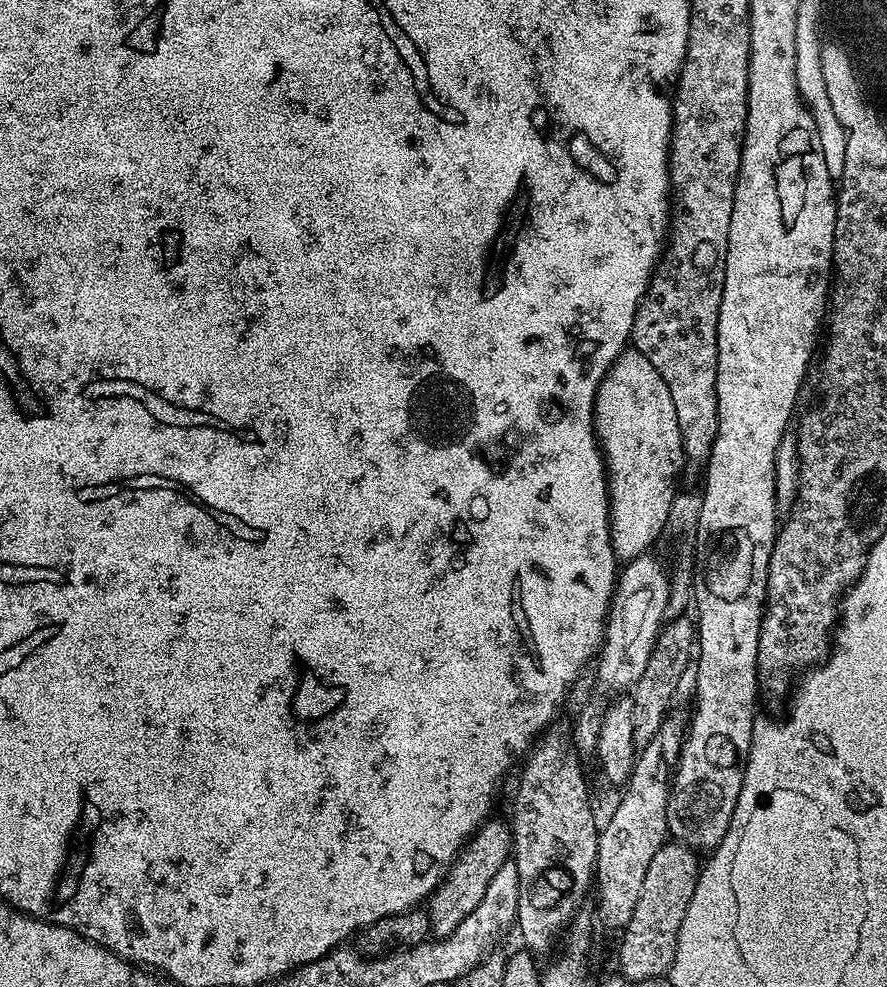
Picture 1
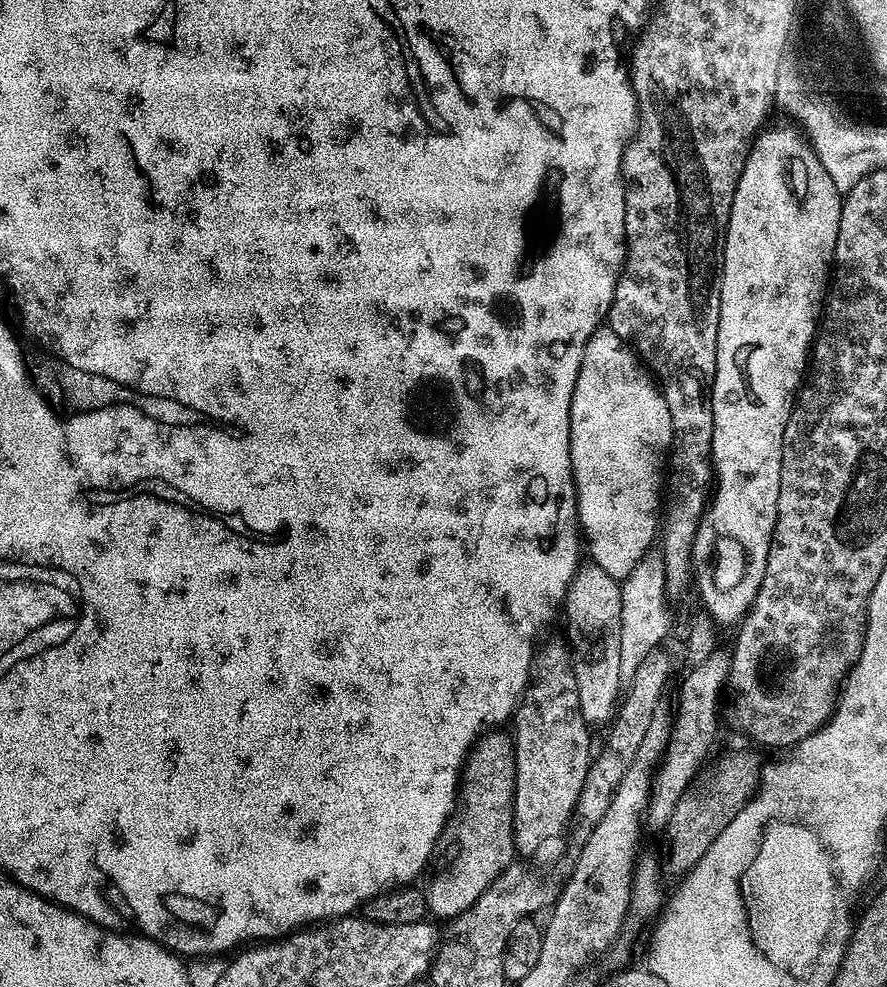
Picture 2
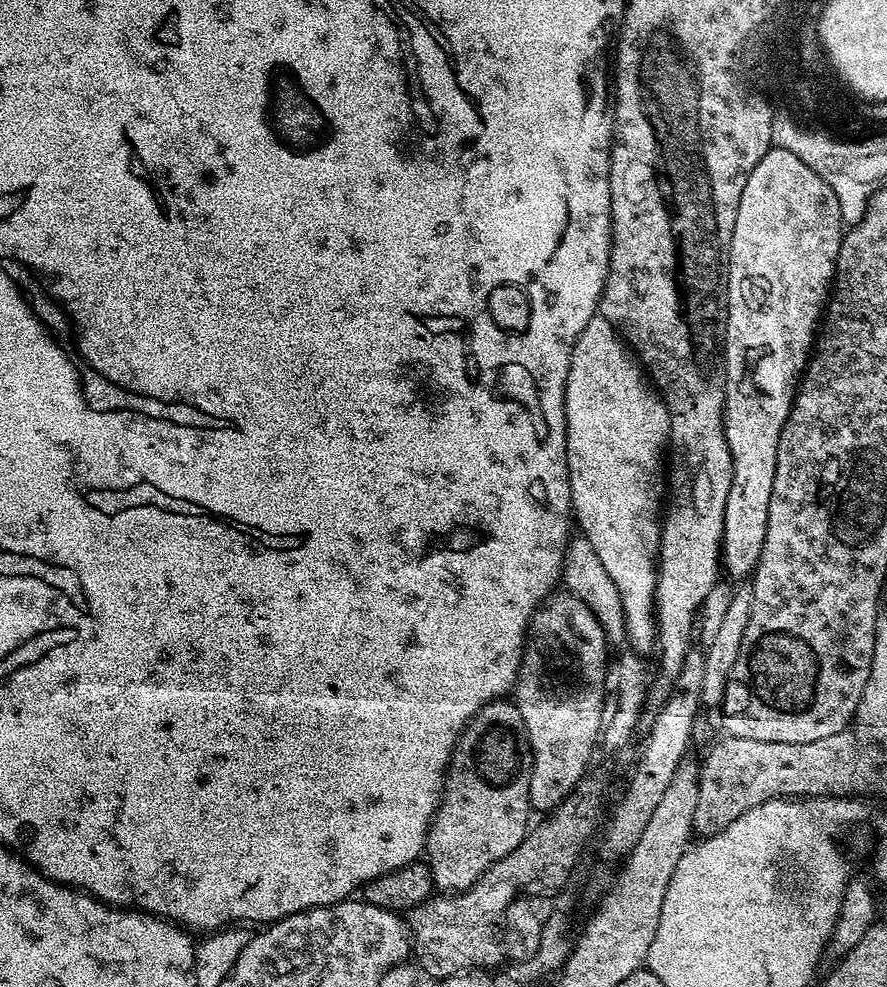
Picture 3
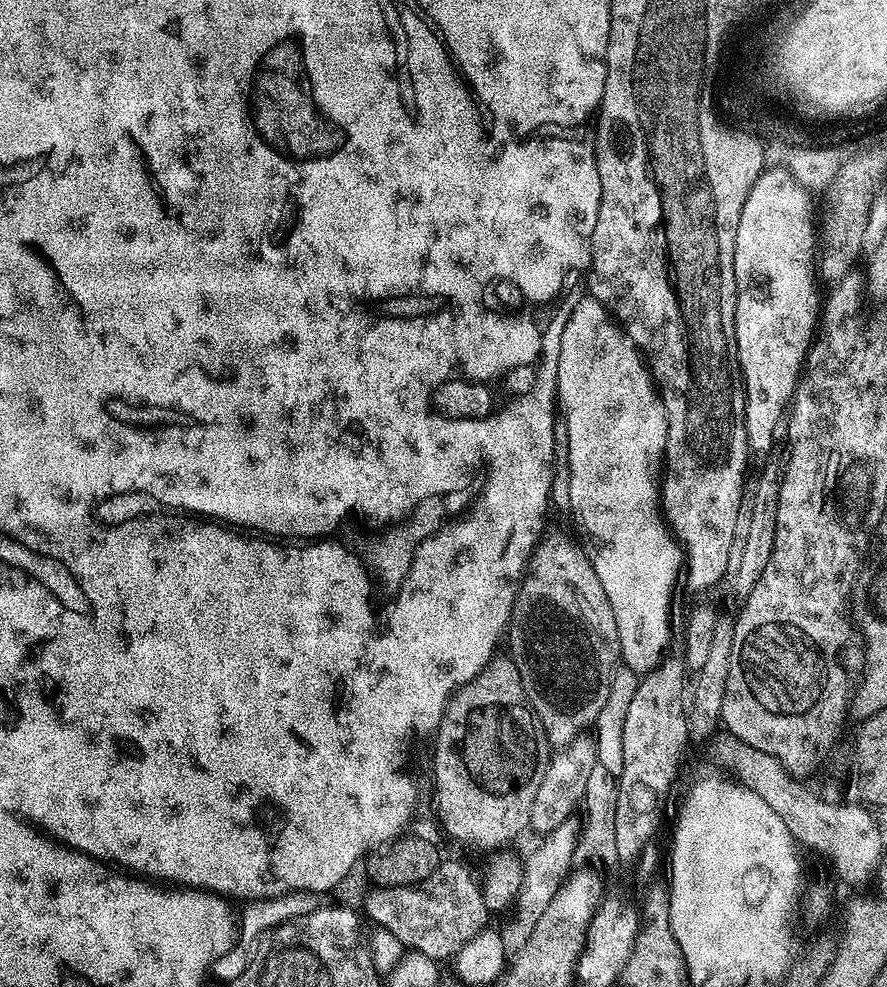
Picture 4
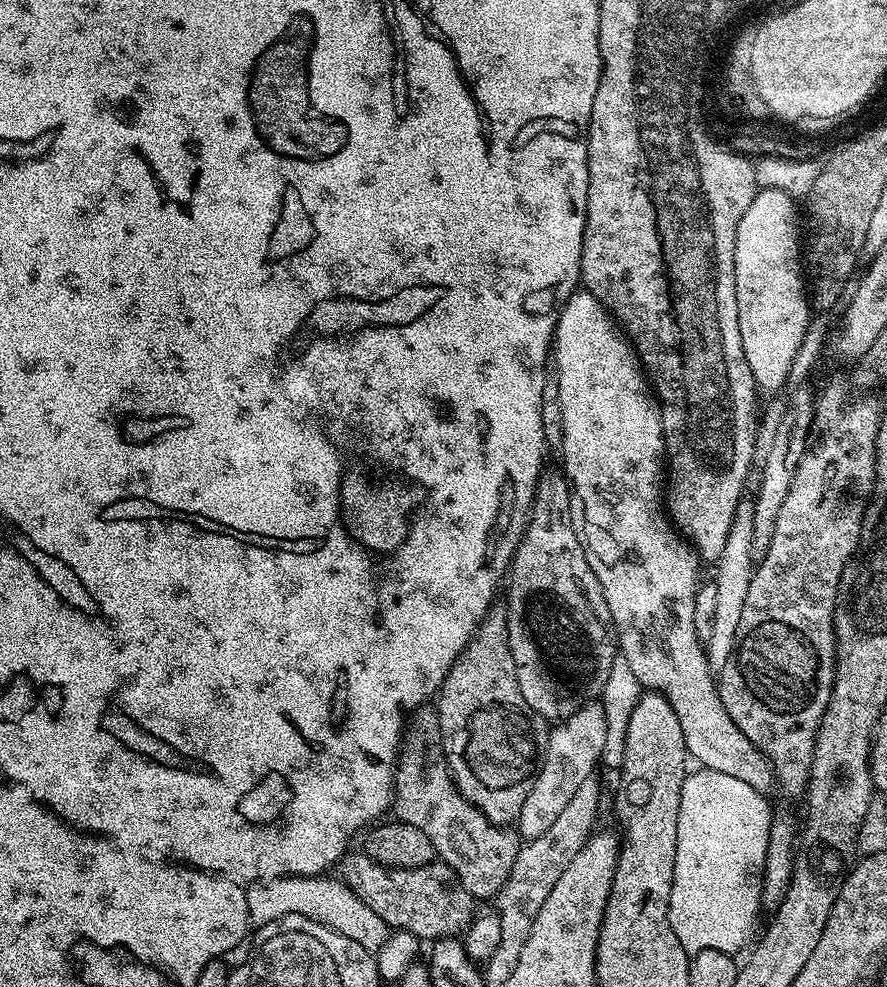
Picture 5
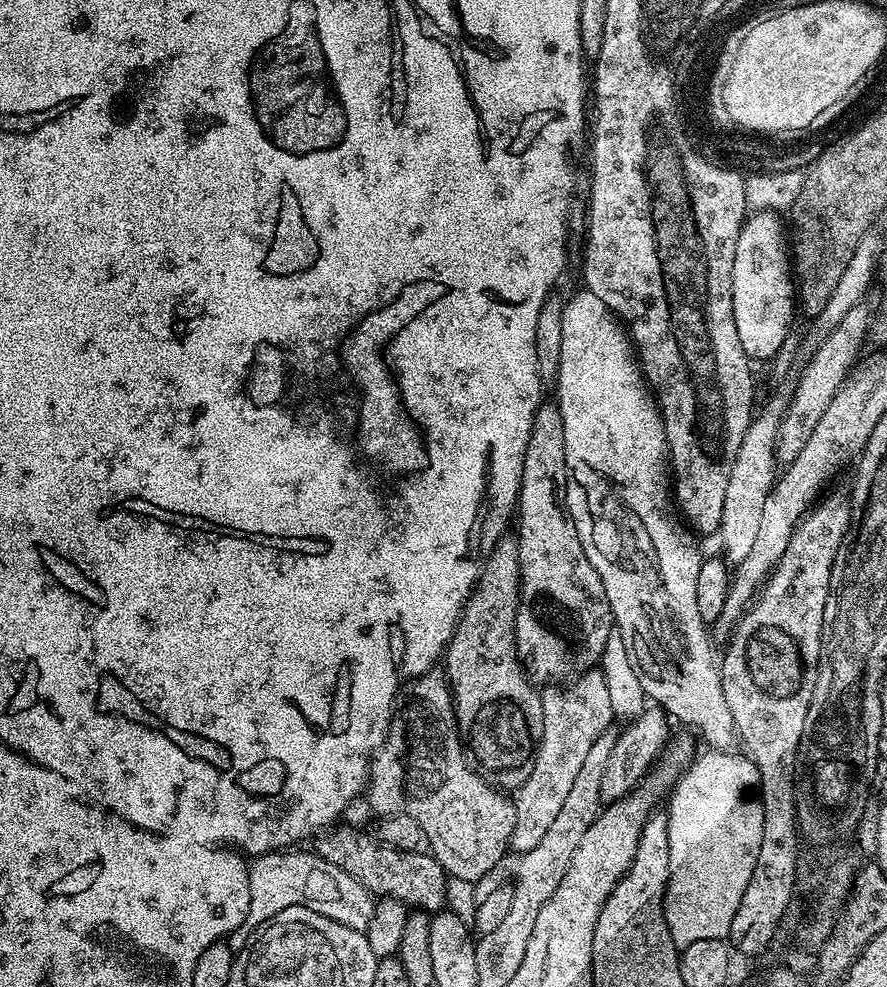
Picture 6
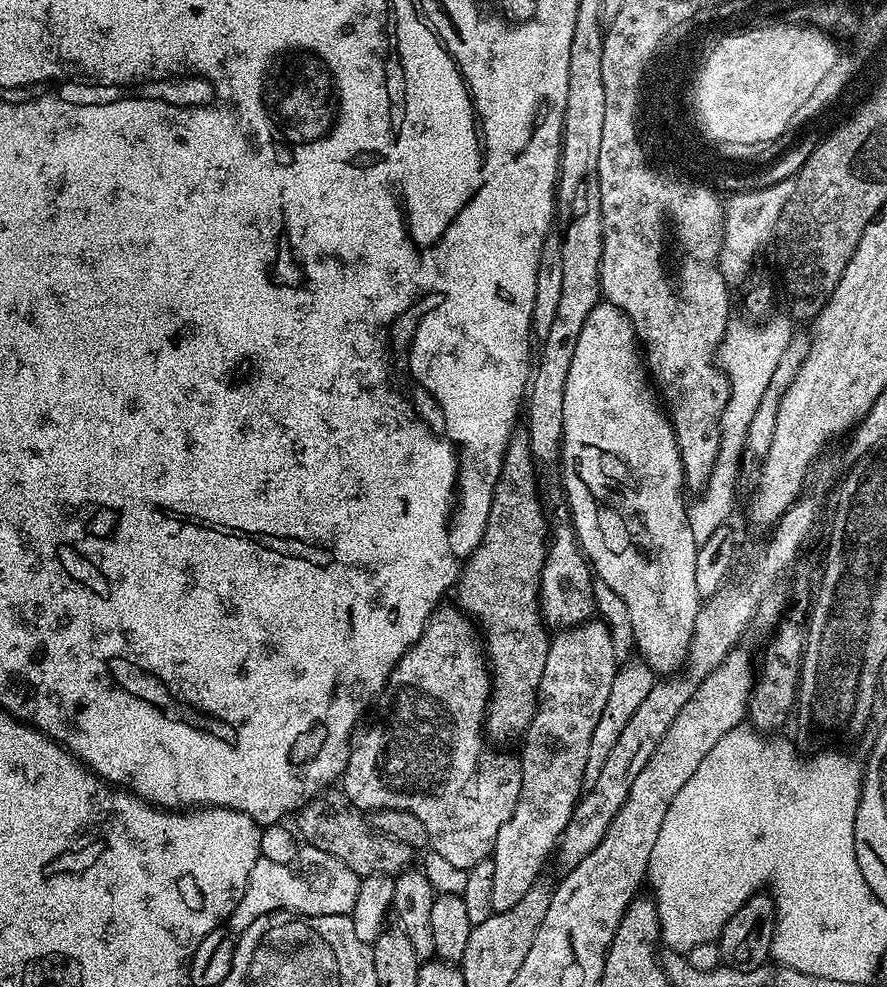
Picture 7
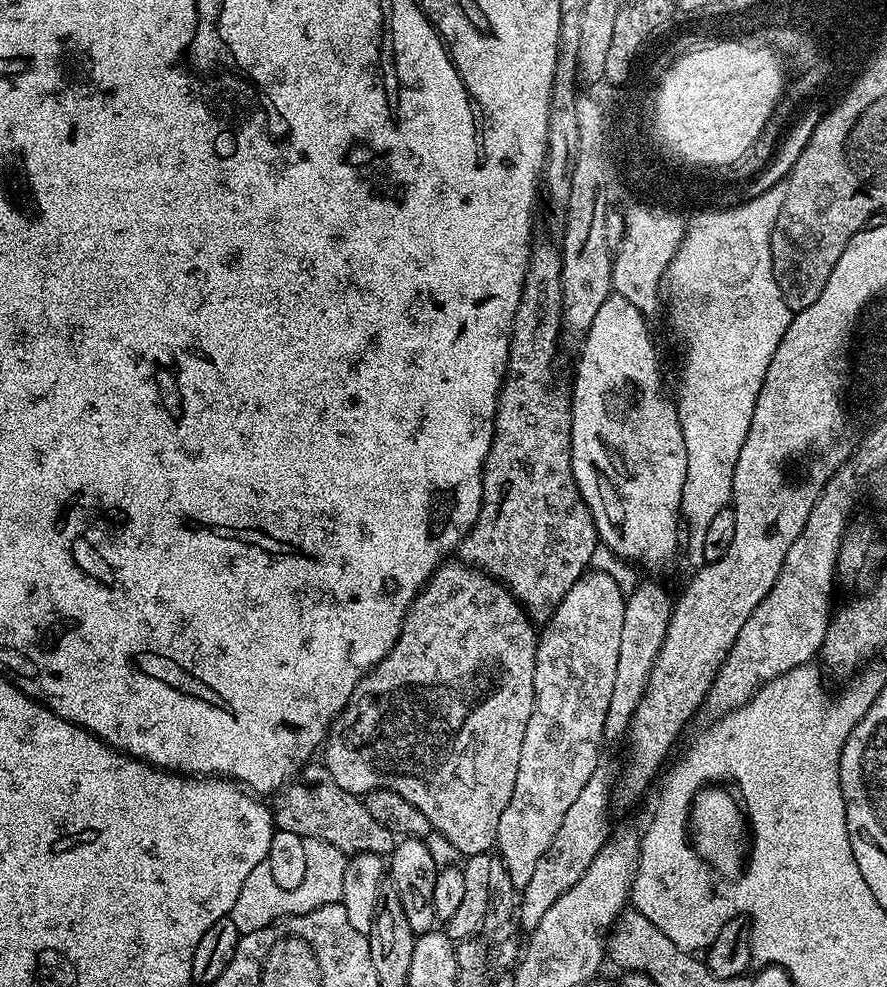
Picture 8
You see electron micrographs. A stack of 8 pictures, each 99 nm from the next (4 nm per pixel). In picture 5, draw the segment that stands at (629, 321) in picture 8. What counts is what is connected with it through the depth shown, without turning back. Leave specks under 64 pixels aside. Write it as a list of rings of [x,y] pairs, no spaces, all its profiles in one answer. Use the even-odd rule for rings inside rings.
[[[577,290],[573,292],[572,297],[560,309],[560,317],[556,320],[554,333],[554,370],[558,374],[558,391],[562,402],[562,430],[564,431],[562,471],[567,476],[572,491],[572,525],[578,534],[578,542],[582,542],[586,562],[590,562],[590,570],[594,570],[594,574],[602,586],[602,594],[606,594],[606,606],[610,606],[612,625],[616,628],[619,655],[624,656],[629,662],[630,668],[634,670],[634,677],[638,678],[638,682],[644,690],[661,692],[670,702],[670,706],[674,706],[674,714],[678,714],[678,722],[682,722],[682,734],[686,738],[689,757],[695,763],[697,760],[697,765],[700,768],[718,770],[718,774],[730,774],[730,778],[738,778],[738,782],[746,782],[746,786],[754,786],[756,792],[768,794],[768,791],[771,788],[773,791],[774,788],[772,763],[758,751],[754,742],[750,742],[750,738],[746,738],[746,734],[742,734],[742,730],[738,730],[738,726],[734,726],[734,718],[730,718],[730,714],[726,714],[726,706],[722,706],[717,677],[710,670],[708,659],[704,653],[704,645],[694,630],[694,598],[702,580],[700,577],[702,561],[696,555],[695,548],[676,531],[666,511],[666,496],[662,491],[662,477],[666,472],[666,453],[659,403],[650,387],[650,381],[635,348],[618,327],[612,313],[602,306],[602,302],[598,302],[598,298],[594,298],[594,294],[590,291]]]

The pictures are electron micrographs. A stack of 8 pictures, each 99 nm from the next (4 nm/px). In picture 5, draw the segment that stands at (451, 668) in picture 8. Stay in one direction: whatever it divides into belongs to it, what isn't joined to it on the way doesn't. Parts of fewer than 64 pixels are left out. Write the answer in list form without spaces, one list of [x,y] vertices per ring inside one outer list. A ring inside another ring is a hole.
[[[421,706],[411,713],[410,719],[407,721],[406,727],[402,733],[400,741],[400,750],[396,758],[396,779],[394,781],[394,816],[395,819],[403,820],[405,824],[410,826],[418,826],[418,830],[422,830],[422,834],[426,834],[426,838],[430,838],[430,842],[434,846],[437,857],[443,863],[449,864],[459,876],[462,886],[471,894],[477,901],[488,900],[499,897],[500,891],[504,883],[508,881],[510,870],[514,866],[514,862],[518,858],[522,847],[522,837],[515,827],[512,826],[497,826],[492,824],[486,814],[482,814],[480,808],[476,808],[473,804],[464,798],[464,795],[457,790],[456,785],[452,783],[452,771],[448,769],[448,760],[444,756],[444,739],[440,733],[440,715],[437,714],[435,707]]]

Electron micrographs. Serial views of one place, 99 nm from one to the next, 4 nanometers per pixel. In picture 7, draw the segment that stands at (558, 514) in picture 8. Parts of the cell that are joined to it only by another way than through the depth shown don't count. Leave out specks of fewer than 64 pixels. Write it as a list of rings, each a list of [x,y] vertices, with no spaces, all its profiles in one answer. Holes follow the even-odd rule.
[[[513,435],[504,455],[500,481],[496,483],[490,518],[486,518],[486,530],[476,549],[467,553],[460,570],[460,579],[456,581],[454,589],[457,600],[455,603],[460,611],[471,617],[482,633],[482,647],[492,673],[492,699],[488,701],[488,711],[484,714],[483,731],[487,739],[491,743],[493,740],[496,743],[493,745],[496,746],[508,746],[504,744],[511,740],[519,741],[536,716],[536,695],[540,692],[542,670],[546,670],[546,654],[550,643],[550,632],[542,623],[538,603],[540,575],[544,560],[548,556],[550,520],[544,517],[544,508],[540,505],[536,471],[538,465],[532,459],[527,435]]]

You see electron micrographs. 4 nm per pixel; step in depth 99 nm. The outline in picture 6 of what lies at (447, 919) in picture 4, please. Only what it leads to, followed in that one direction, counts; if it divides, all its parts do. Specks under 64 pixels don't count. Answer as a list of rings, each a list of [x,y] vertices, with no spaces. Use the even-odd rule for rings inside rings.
[[[343,824],[327,829],[315,841],[315,855],[321,856],[326,862],[334,862],[334,866],[344,868],[346,874],[350,874],[350,878],[358,881],[373,897],[389,896],[408,905],[409,909],[429,914],[435,914],[445,907],[444,899],[448,896],[450,880],[435,856],[428,852],[403,852],[385,848],[383,844],[377,844],[369,833],[367,836]]]

